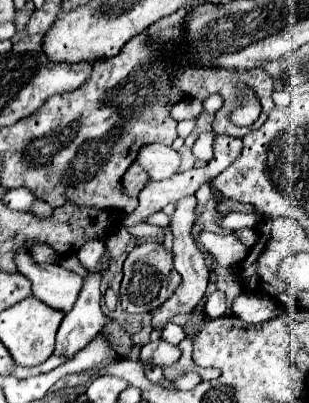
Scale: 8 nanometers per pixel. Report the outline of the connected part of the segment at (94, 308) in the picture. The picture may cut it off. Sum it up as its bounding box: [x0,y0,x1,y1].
[56,249,112,359]

